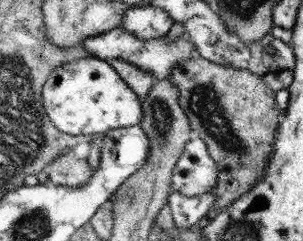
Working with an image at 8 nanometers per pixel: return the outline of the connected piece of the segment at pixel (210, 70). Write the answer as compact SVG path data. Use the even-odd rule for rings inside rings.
M201 58L184 60L180 65L173 66L170 80L179 90L179 103L189 119L192 134L205 142L209 155L217 164L218 183L215 188L217 197L212 208L225 209L241 195L253 190L253 186L257 186L257 182L261 182L263 175L266 175L270 159L274 154L275 134L283 114L276 104L276 92L266 84L265 78L257 74L220 66Z

